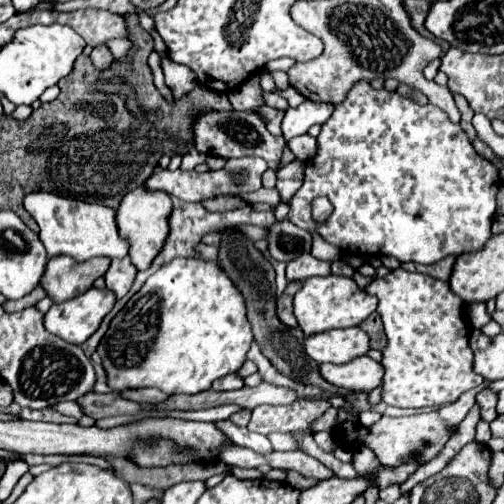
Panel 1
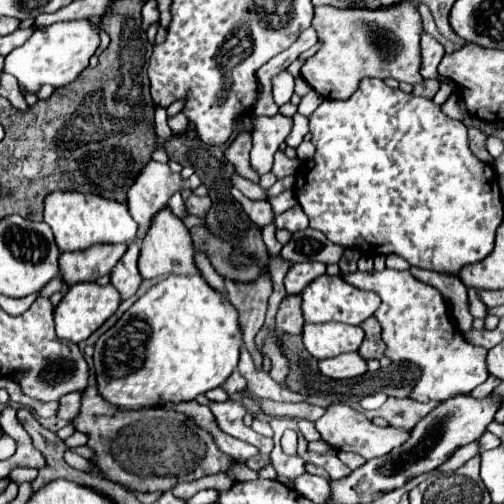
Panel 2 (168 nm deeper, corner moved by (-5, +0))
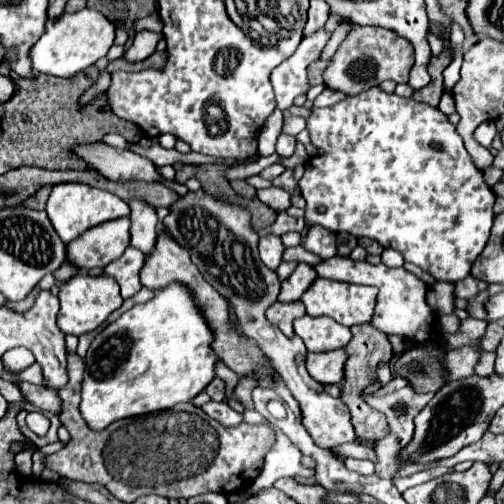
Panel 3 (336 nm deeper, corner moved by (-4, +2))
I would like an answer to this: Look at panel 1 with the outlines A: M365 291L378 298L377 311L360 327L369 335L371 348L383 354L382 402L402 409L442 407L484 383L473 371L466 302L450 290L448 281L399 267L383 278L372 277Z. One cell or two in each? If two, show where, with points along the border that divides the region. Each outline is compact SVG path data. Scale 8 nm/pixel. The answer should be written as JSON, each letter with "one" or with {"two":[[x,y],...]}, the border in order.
{"A":{"two":[[376,312],[382,321],[387,341],[382,350]]}}

